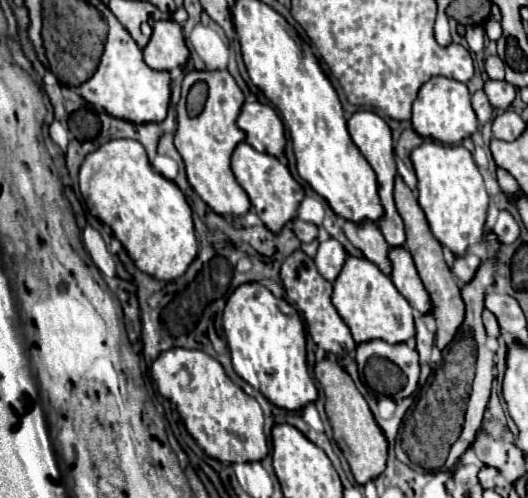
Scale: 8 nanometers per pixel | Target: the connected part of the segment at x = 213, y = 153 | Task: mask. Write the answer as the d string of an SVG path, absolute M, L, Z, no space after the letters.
M190 71L182 81L182 93L186 95L188 89L196 81L208 83L208 99L196 117L188 117L188 113L178 113L176 117L176 135L174 145L184 159L186 175L194 191L220 215L228 215L232 219L244 215L250 209L250 199L246 191L238 185L232 169L230 169L230 155L234 147L244 141L246 133L236 125L240 109L244 105L244 93L236 85L234 77L228 71Z

